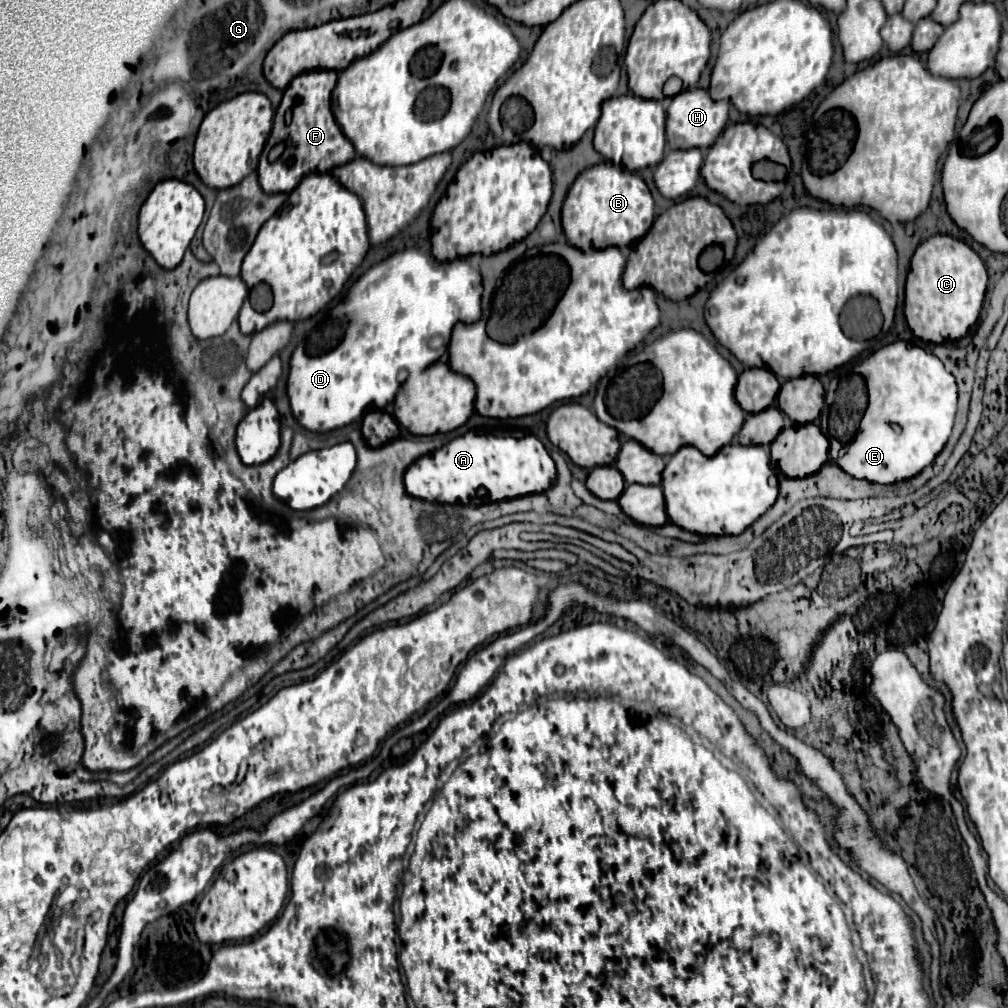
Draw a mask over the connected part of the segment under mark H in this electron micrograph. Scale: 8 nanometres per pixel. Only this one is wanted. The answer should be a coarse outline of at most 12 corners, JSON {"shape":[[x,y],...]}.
{"shape":[[707,90],[673,96],[671,150],[709,148],[727,124],[729,100]]}

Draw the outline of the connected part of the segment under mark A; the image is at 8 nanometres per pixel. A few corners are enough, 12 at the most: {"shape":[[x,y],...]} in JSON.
{"shape":[[469,430],[415,460],[421,500],[477,506],[545,492],[533,434]]}

